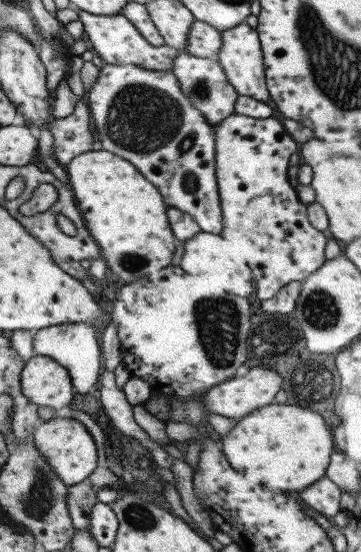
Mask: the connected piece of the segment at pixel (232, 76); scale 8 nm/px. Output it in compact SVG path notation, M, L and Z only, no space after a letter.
M243 23L231 30L222 31L224 45L221 47L218 60L223 65L228 79L243 96L252 96L263 102L271 102L272 96L268 89L264 65L264 49L260 41L260 32Z

